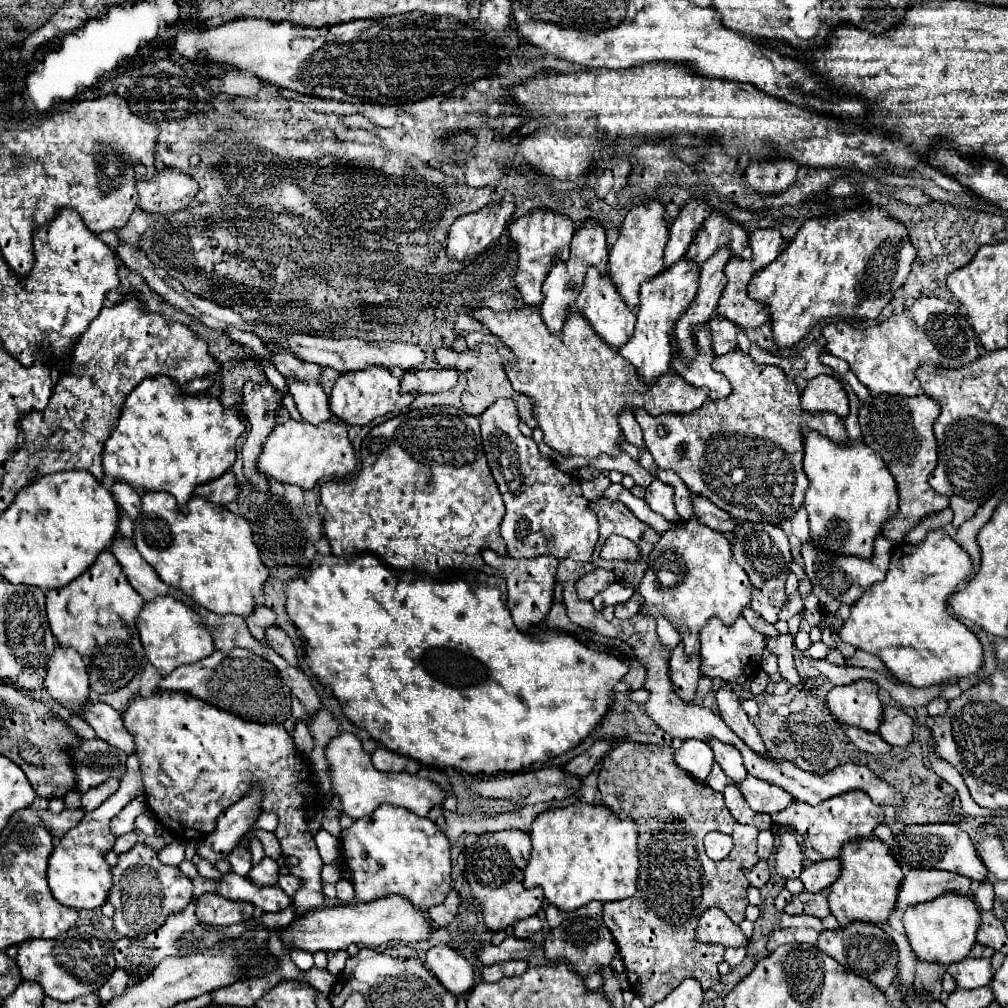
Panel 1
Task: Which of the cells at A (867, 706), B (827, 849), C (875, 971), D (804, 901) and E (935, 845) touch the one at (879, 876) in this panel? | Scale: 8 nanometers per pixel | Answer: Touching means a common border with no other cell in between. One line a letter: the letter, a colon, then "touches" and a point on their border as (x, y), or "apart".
A: apart
B: touches (852, 841)
C: touches (858, 920)
D: touches (828, 902)
E: touches (892, 854)

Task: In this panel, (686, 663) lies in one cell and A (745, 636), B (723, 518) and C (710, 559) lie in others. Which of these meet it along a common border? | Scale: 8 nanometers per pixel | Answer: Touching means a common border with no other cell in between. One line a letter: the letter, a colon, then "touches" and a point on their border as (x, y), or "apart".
A: touches (699, 665)
B: apart
C: touches (684, 650)

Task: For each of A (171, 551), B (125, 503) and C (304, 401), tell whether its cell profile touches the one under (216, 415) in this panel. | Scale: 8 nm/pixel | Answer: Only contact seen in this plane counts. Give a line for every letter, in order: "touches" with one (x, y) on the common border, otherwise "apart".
A: touches (187, 501)
B: touches (129, 485)
C: apart

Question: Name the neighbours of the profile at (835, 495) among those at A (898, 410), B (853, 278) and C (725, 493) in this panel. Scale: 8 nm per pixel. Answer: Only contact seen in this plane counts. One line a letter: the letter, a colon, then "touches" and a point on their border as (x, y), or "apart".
A: touches (892, 477)
B: apart
C: touches (803, 455)

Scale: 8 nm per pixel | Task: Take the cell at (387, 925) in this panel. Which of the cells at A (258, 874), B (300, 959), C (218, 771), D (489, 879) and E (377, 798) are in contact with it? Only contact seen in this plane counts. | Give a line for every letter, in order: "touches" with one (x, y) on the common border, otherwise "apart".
A: apart
B: touches (302, 949)
C: touches (306, 913)
D: apart
E: apart

